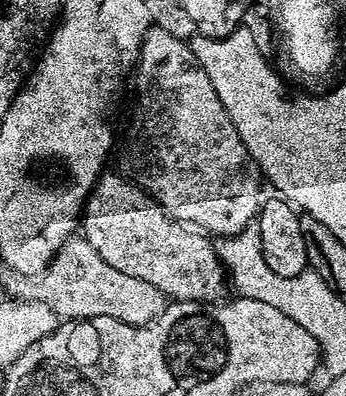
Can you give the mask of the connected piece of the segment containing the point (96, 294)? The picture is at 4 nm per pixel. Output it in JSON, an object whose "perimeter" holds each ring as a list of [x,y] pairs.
{"perimeter":[[[70,238],[68,242],[53,256],[53,261],[41,273],[39,282],[33,288],[32,295],[41,303],[51,306],[51,310],[62,321],[90,320],[91,318],[115,318],[128,324],[150,324],[165,309],[167,297],[151,282],[143,282],[143,278],[131,278],[131,274],[123,274],[115,270],[115,266],[107,266],[89,243],[83,238]]]}

